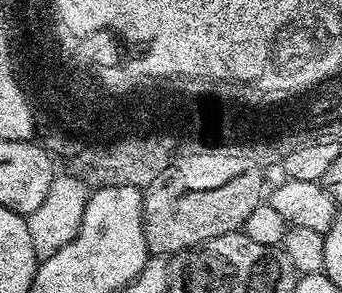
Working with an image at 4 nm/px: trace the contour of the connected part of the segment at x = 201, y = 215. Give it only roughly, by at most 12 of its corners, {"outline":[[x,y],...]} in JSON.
{"outline":[[184,160],[142,192],[149,253],[171,258],[241,231],[265,192],[259,163],[184,186]]}

